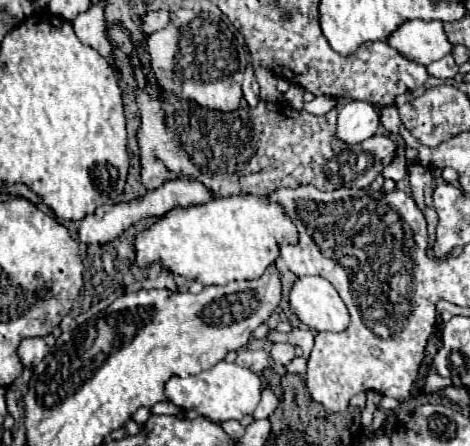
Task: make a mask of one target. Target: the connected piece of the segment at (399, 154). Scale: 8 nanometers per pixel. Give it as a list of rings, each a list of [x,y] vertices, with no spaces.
[[[398,147],[394,161],[382,171],[382,175],[390,177],[394,181],[400,181],[406,175],[406,171],[408,171],[408,161],[406,161],[406,155],[404,155],[404,147]]]

